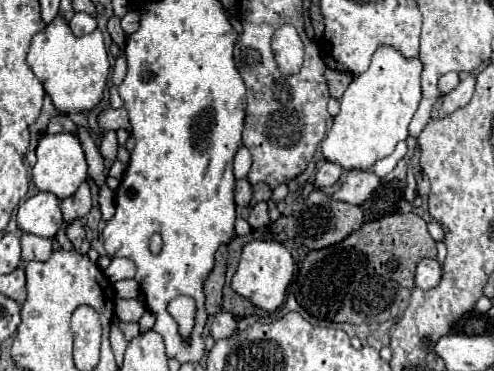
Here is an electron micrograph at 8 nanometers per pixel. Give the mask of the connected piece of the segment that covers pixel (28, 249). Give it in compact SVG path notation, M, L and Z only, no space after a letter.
M22 232L20 242L22 242L22 260L48 260L52 252L52 238L40 238Z

